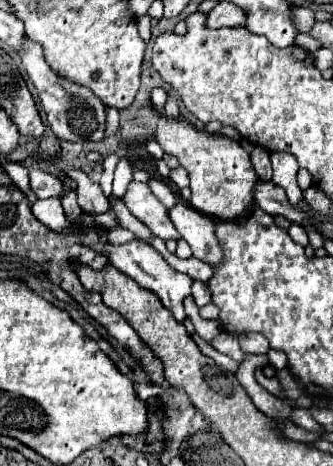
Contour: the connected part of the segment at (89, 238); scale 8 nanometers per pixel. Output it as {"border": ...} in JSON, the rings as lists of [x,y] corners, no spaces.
{"border":[[[82,230],[80,234],[80,240],[96,250],[106,250],[106,254],[110,256],[110,264],[116,266],[122,274],[130,276],[132,280],[136,280],[140,286],[152,290],[156,296],[160,296],[160,302],[174,314],[174,318],[178,322],[184,322],[186,320],[186,314],[184,314],[184,306],[182,306],[182,300],[190,294],[190,284],[192,284],[192,278],[186,276],[186,274],[180,274],[176,272],[174,268],[168,266],[168,262],[146,242],[142,240],[132,240],[132,242],[126,242],[126,244],[120,244],[120,246],[112,246],[106,238],[106,232],[104,230]]]}

